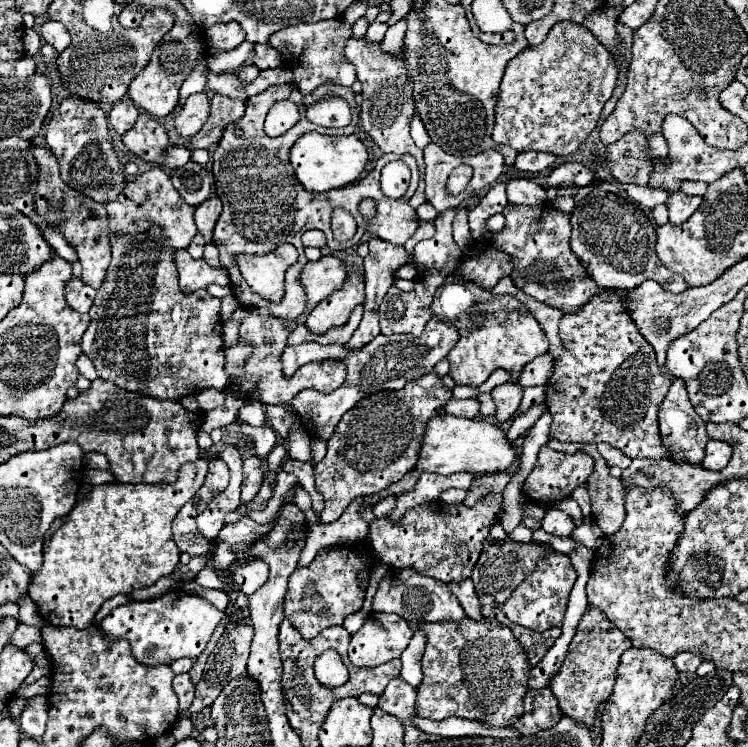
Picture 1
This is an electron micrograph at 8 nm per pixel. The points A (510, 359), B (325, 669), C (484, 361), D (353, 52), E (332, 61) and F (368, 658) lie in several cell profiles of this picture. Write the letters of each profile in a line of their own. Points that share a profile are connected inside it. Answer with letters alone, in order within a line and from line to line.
A C
B
D
E
F

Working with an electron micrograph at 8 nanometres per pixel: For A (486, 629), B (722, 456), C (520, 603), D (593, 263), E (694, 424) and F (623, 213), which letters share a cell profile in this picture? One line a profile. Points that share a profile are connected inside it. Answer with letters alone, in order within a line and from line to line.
A
B
C
D F
E

